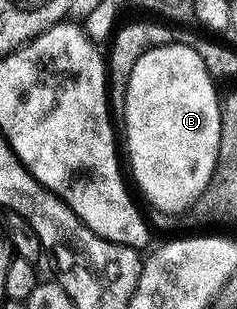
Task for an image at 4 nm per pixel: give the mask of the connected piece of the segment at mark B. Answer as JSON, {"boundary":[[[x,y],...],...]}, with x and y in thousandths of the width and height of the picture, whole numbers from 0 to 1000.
{"boundary":[[[709,142],[620,162],[620,175],[603,175],[603,188],[586,188],[561,223],[544,230],[544,262],[527,282],[527,333],[519,340],[527,466],[544,476],[544,531],[561,540],[561,570],[578,579],[599,628],[629,644],[624,670],[633,676],[776,693],[772,686],[789,683],[831,644],[844,650],[869,631],[924,498],[932,324],[924,320],[924,298],[916,311],[911,278],[920,282],[903,249],[886,246],[882,230],[857,214],[857,188],[840,188],[840,175],[823,175],[823,162],[806,162],[785,142]]]}

